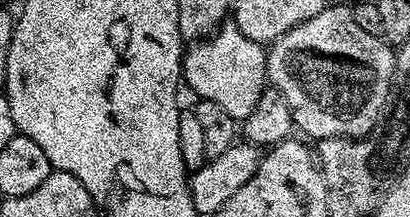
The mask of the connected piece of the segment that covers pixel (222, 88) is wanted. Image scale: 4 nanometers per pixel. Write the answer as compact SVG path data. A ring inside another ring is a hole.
M232 21L222 24L217 33L205 43L199 44L194 51L190 50L182 60L182 73L184 83L195 91L198 99L216 101L216 105L221 105L236 121L247 119L256 109L262 97L262 92L268 87L268 51L263 44L252 41L240 33L240 29Z

